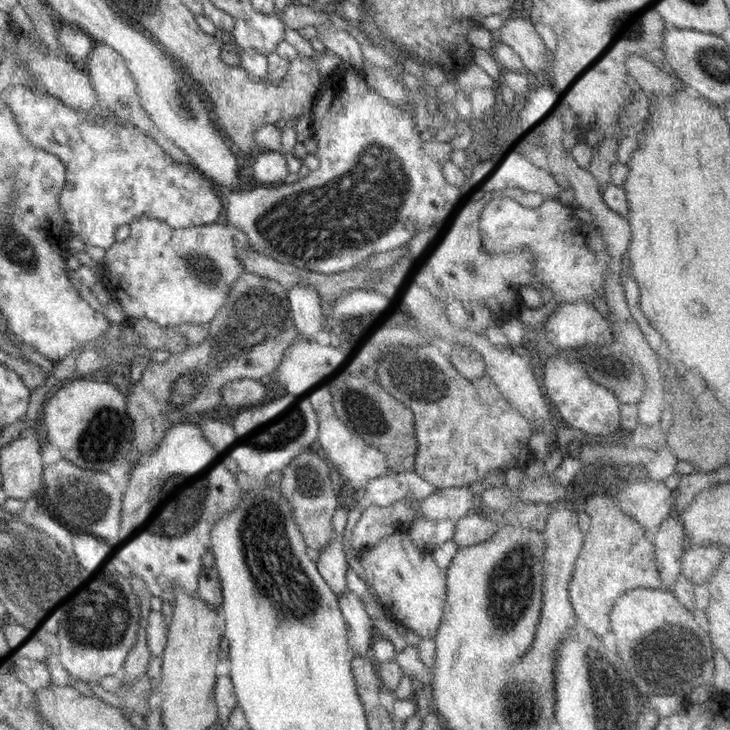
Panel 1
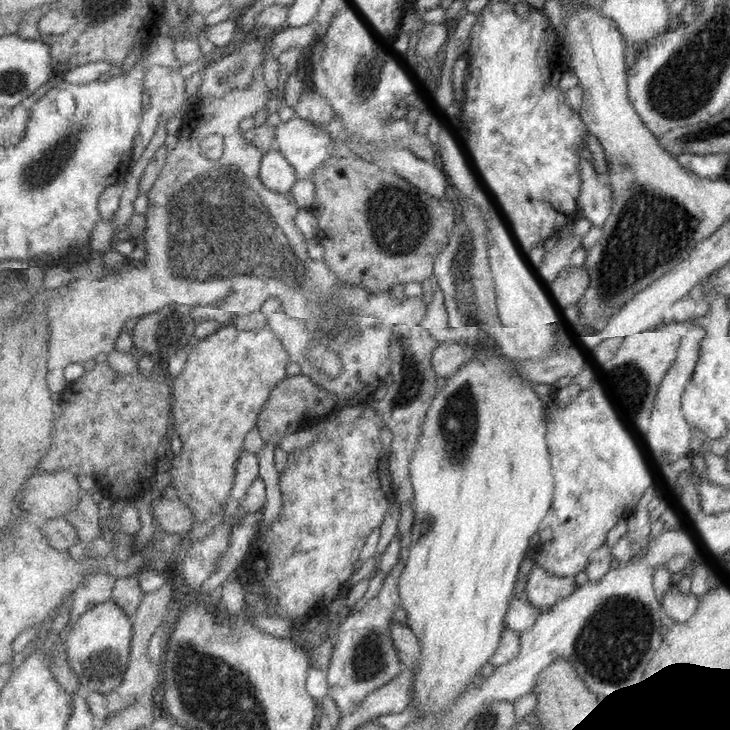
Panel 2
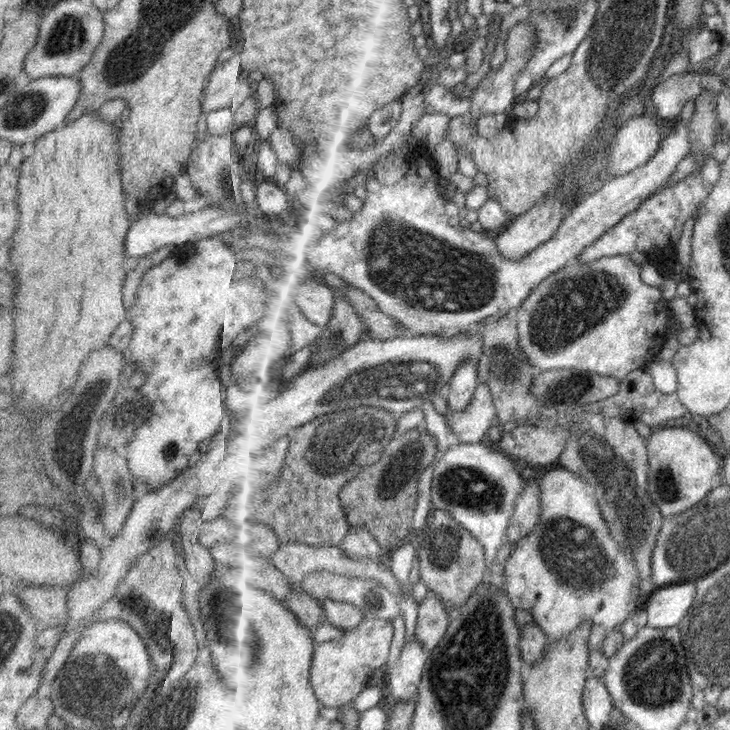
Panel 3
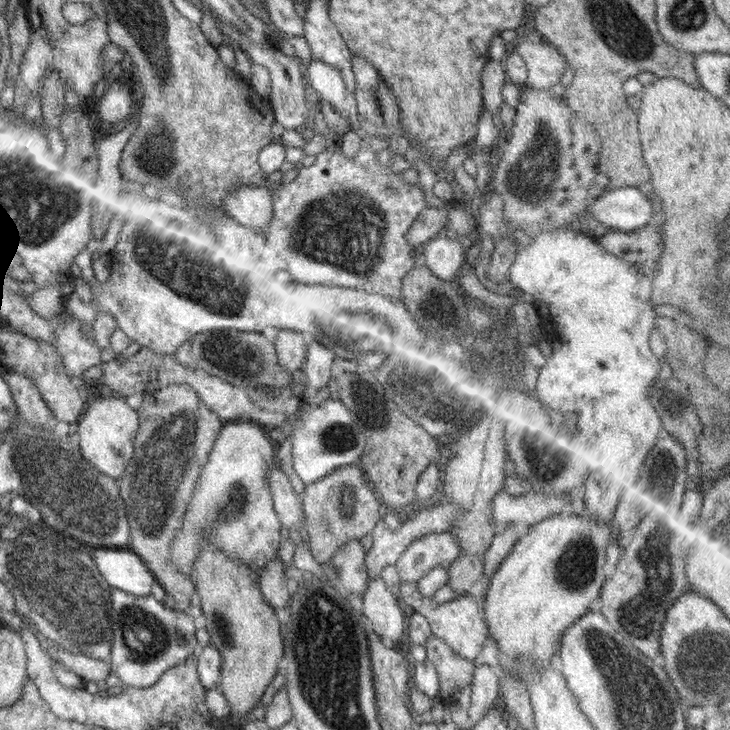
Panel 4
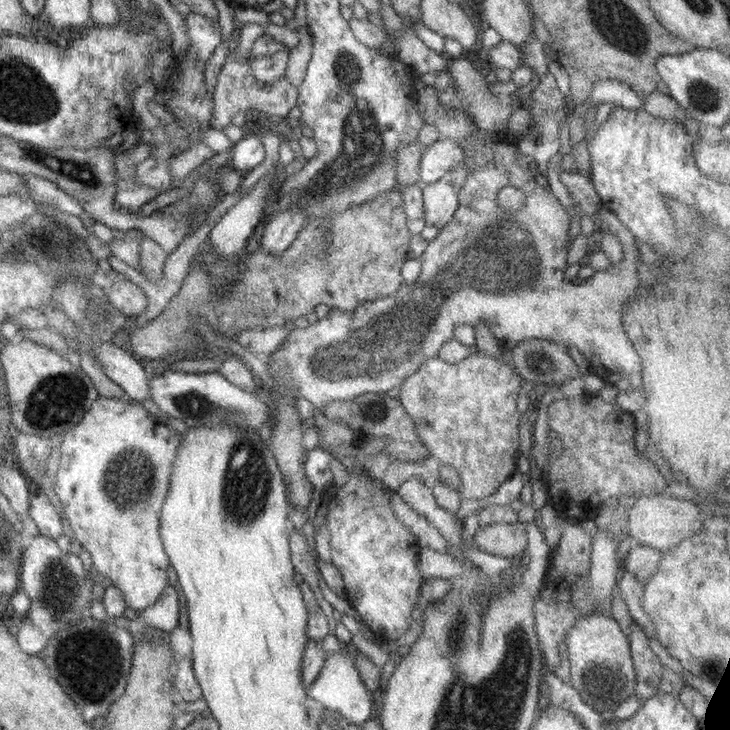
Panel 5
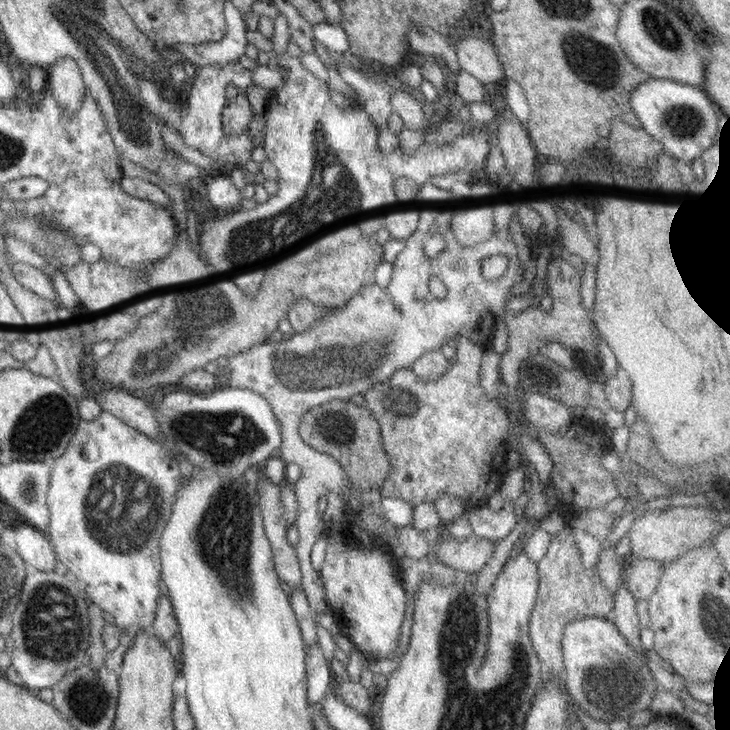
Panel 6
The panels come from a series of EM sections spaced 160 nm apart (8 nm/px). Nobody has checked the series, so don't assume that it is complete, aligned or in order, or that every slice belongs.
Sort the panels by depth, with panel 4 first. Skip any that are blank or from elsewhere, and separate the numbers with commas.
4, 3, 1, 6, 5, 2

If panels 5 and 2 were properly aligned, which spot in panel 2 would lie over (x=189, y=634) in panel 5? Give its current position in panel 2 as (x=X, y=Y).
(x=514, y=606)

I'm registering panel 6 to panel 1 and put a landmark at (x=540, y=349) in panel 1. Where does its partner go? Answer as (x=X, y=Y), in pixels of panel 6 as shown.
(x=500, y=365)

